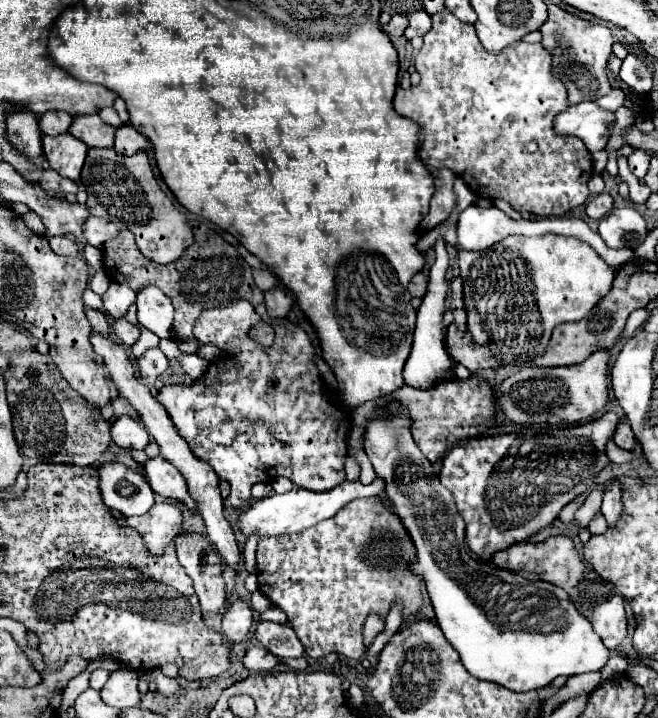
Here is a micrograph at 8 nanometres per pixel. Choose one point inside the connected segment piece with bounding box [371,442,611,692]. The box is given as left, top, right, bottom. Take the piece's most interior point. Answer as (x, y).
(520, 634)

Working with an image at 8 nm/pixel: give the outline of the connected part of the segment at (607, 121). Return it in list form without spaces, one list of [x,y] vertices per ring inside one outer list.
[[[583,102],[569,106],[555,118],[555,132],[577,136],[585,142],[589,152],[599,152],[607,146],[609,126],[615,122],[615,114],[599,108],[595,102]]]

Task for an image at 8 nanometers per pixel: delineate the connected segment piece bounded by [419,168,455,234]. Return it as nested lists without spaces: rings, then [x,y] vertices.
[[[447,168],[439,170],[439,180],[441,180],[441,188],[435,190],[433,198],[431,198],[431,210],[429,214],[423,218],[419,232],[429,232],[431,228],[435,228],[437,224],[445,222],[449,218],[449,212],[453,212],[453,204],[455,204],[455,196],[453,196],[453,182],[455,182],[455,174]]]

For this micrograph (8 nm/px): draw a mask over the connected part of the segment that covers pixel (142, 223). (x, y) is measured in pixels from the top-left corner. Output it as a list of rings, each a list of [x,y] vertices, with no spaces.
[[[89,148],[81,172],[81,184],[89,196],[89,212],[93,216],[117,220],[117,224],[123,228],[127,226],[127,230],[135,234],[139,250],[147,258],[159,264],[169,264],[175,262],[185,252],[185,248],[193,244],[193,234],[187,226],[185,214],[181,214],[171,198],[161,190],[145,152],[125,158],[123,154],[117,154],[115,148]]]

